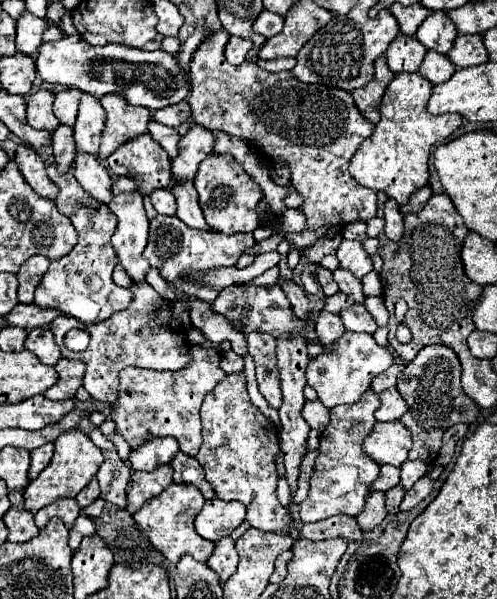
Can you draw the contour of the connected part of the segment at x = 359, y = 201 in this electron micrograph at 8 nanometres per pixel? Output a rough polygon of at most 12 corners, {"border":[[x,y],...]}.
{"border":[[190,61],[192,121],[288,165],[308,227],[376,217],[348,173],[374,125],[352,95]]}

